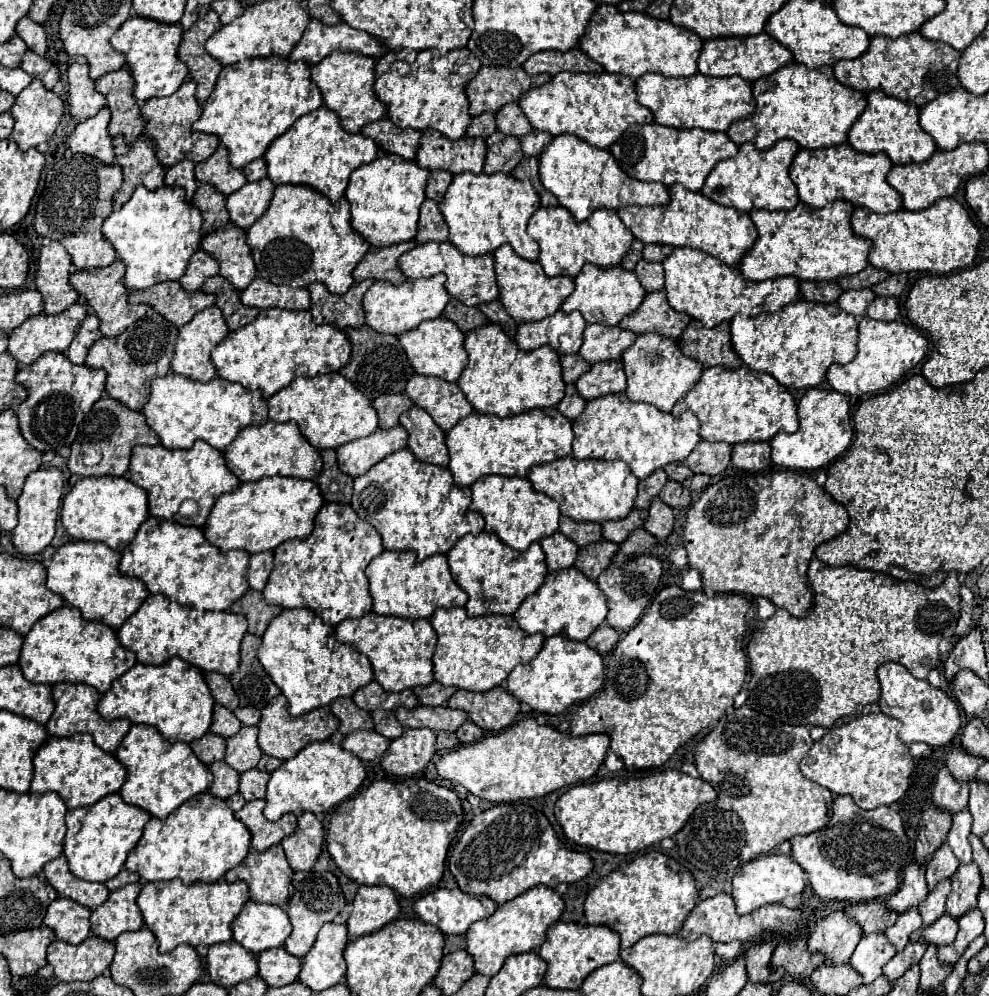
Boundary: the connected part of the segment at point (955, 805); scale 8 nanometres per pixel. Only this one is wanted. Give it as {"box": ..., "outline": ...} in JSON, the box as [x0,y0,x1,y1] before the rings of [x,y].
{"box":[932,766,968,814],"outline":[[[940,766],[936,784],[932,788],[934,804],[940,808],[946,808],[950,814],[962,810],[968,806],[968,784],[960,784],[954,776],[950,776],[946,766]]]}

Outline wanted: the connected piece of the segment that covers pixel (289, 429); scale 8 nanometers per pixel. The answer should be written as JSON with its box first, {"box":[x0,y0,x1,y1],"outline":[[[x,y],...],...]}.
{"box":[222,420,322,482],"outline":[[[268,420],[258,426],[248,426],[236,436],[236,440],[228,448],[224,448],[222,454],[226,458],[228,468],[238,476],[240,482],[260,480],[264,476],[276,476],[276,474],[314,480],[322,468],[320,452],[308,444],[308,440],[300,434],[296,422],[278,424]]]}

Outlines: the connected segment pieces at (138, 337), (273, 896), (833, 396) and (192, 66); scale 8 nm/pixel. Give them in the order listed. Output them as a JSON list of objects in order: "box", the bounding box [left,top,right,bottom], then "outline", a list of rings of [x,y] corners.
[{"box":[84,310,178,410],"outline":[[[150,310],[148,314],[144,314],[144,318],[128,326],[128,330],[120,336],[96,340],[88,350],[84,366],[106,370],[108,396],[114,400],[122,400],[122,404],[132,410],[142,410],[148,402],[150,380],[170,374],[170,360],[174,354],[176,336],[178,328],[162,316],[158,316],[154,310]]]},{"box":[224,846,294,904],"outline":[[[272,846],[266,852],[248,852],[248,856],[232,868],[224,878],[228,882],[244,880],[248,884],[248,894],[254,902],[264,904],[284,904],[288,900],[288,886],[292,882],[294,870],[290,868],[282,846]]]},{"box":[770,388,852,470],"outline":[[[810,388],[798,402],[800,428],[794,434],[776,434],[770,440],[770,456],[776,466],[790,470],[816,470],[838,458],[852,442],[848,398],[836,390]]]},{"box":[178,10,222,102],"outline":[[[210,10],[204,18],[196,20],[192,28],[184,30],[182,42],[178,46],[178,58],[188,66],[188,76],[196,82],[196,100],[204,102],[208,94],[212,92],[216,78],[222,70],[222,66],[206,54],[204,44],[220,28],[218,14]]]}]

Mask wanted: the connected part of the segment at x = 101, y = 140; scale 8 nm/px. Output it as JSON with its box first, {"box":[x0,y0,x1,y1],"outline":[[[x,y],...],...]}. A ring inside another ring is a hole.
{"box":[68,108,114,164],"outline":[[[102,108],[94,118],[80,122],[68,138],[68,148],[72,154],[88,154],[102,164],[114,164],[112,138],[108,134],[108,108]]]}

